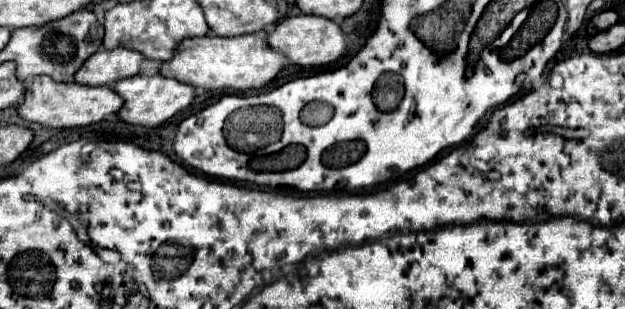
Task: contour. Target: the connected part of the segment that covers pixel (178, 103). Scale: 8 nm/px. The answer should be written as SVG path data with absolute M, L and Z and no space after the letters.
M138 74L138 76L132 76L132 78L124 78L120 80L114 90L124 98L124 108L118 112L118 116L124 120L124 122L130 122L130 124L138 124L138 126L158 126L162 122L166 122L168 118L172 118L174 114L178 114L180 110L188 108L194 98L196 98L196 88L190 86L190 84L184 84L184 82L178 82L174 78L166 78L162 74L154 74L154 76L144 76L144 74Z

